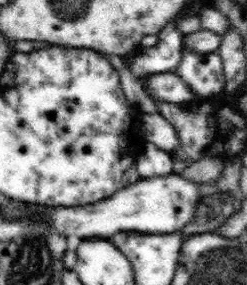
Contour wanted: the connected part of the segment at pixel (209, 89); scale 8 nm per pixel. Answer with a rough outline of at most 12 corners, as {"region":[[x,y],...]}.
{"region":[[182,46],[177,74],[195,99],[218,97],[225,84],[221,56]]}

